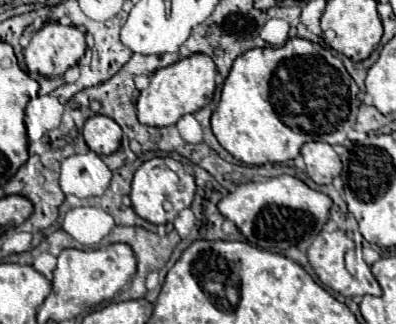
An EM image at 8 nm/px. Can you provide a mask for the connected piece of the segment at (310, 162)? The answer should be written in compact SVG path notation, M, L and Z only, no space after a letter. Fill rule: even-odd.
M323 141L305 143L301 149L301 155L307 165L307 175L317 185L329 185L333 177L341 173L341 159L329 143L323 143Z

